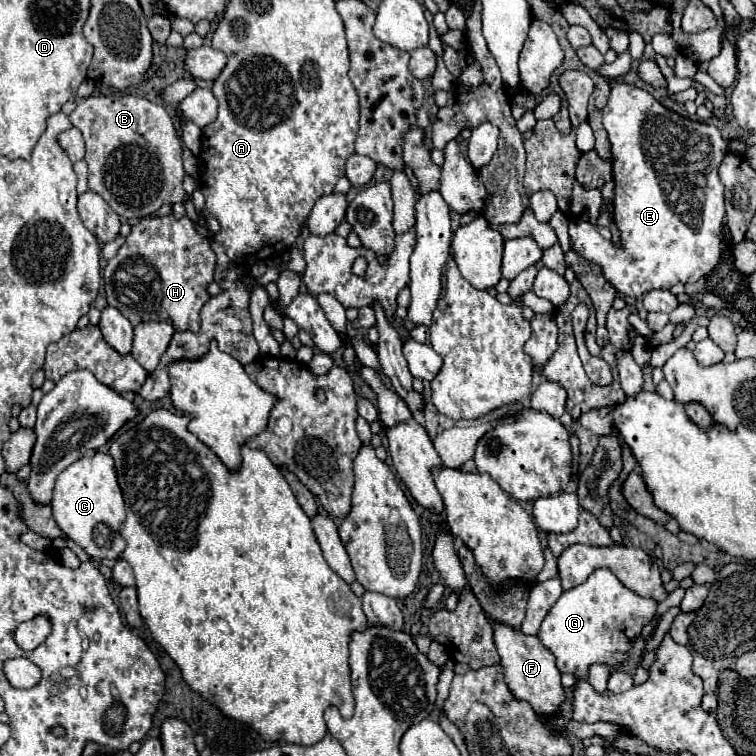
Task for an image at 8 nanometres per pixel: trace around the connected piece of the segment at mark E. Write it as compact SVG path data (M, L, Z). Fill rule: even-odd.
M613 83L611 93L609 93L609 103L607 111L603 111L603 125L609 133L611 141L611 153L613 153L613 183L615 183L615 197L613 197L613 223L621 233L621 245L613 245L611 241L592 240L592 224L583 220L572 218L569 221L569 237L571 237L571 249L583 257L587 263L595 263L601 267L603 277L617 289L619 295L623 297L639 297L645 295L647 291L653 289L671 289L675 283L695 283L703 275L707 275L721 259L721 231L723 231L723 219L725 217L725 187L717 175L717 169L727 153L727 143L721 137L721 131L713 123L701 123L701 121L691 121L687 117L681 117L679 113L663 107L649 91L639 89L635 85L627 83Z

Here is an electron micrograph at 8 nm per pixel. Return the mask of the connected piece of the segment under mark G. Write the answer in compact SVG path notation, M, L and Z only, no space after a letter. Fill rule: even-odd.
M609 569L593 571L585 583L563 591L559 601L551 607L541 623L539 639L557 659L561 673L573 673L587 679L587 669L593 663L607 663L611 667L623 663L643 625L653 619L657 603L639 597L625 589Z

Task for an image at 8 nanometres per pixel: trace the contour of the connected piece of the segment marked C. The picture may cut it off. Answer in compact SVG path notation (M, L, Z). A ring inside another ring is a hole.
M97 451L93 457L81 457L79 461L71 463L57 477L51 509L59 529L79 547L83 547L95 561L117 559L125 549L125 539L119 533L119 527L125 521L125 503L115 477L111 455ZM95 529L97 529L97 543L95 543Z

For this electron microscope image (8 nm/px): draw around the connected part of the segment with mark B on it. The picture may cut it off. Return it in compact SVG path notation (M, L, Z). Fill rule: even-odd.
M91 95L77 105L69 119L87 143L89 189L99 193L119 217L145 217L165 203L191 201L183 189L183 145L163 105L137 95Z

